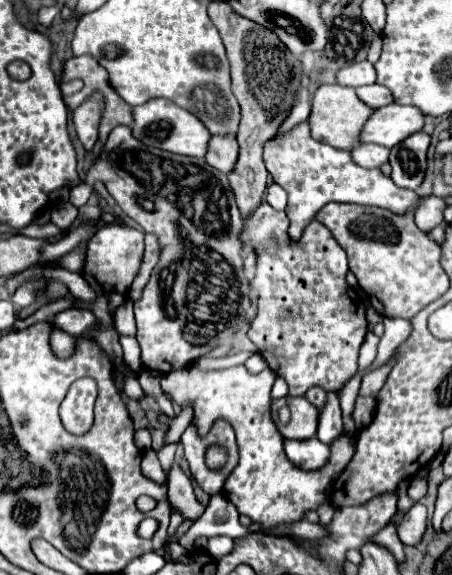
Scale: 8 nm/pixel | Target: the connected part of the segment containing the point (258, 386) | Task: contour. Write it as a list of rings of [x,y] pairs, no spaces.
[[[187,366],[183,370],[163,374],[161,378],[161,388],[165,394],[171,394],[181,408],[193,408],[191,424],[195,424],[201,438],[207,436],[213,422],[219,418],[233,426],[239,446],[239,464],[227,476],[223,494],[235,504],[239,514],[249,516],[253,522],[261,524],[263,530],[297,522],[307,510],[315,510],[319,504],[329,502],[329,490],[335,476],[339,476],[355,454],[353,438],[343,434],[331,442],[329,460],[319,470],[303,470],[291,464],[283,452],[283,436],[269,414],[273,380],[275,374],[269,368],[259,374],[251,374],[245,366],[215,372],[203,372],[197,366]]]

